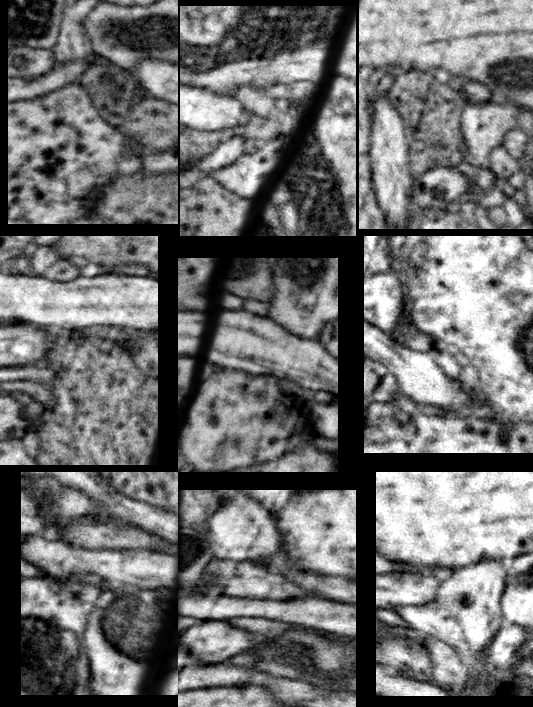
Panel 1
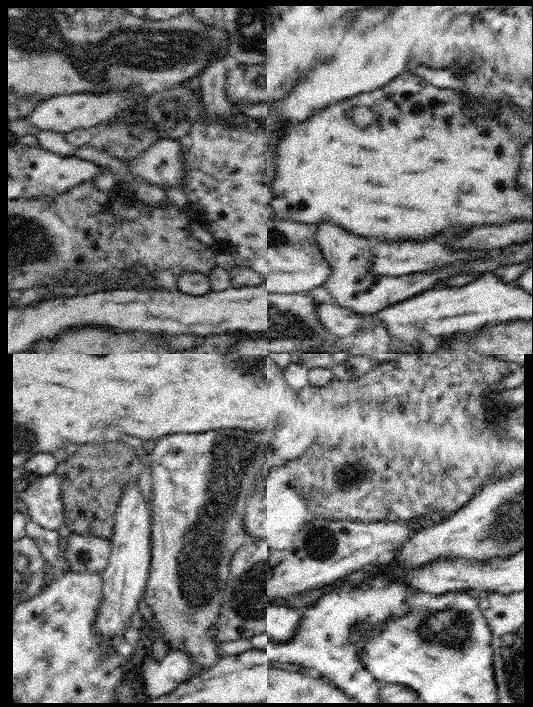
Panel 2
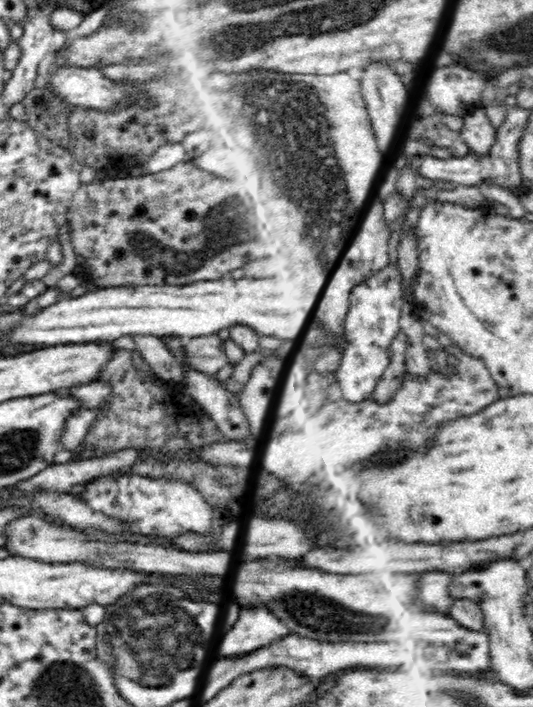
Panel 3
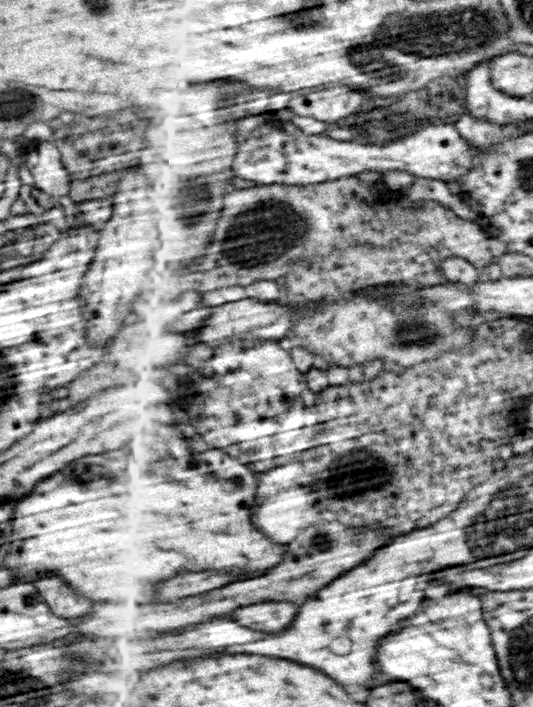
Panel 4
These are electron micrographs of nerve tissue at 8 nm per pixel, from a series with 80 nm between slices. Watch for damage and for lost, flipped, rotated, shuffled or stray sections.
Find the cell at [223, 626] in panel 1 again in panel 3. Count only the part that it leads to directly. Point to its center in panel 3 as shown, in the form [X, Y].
[255, 628]

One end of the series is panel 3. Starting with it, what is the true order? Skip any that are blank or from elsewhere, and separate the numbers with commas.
3, 1, 2, 4

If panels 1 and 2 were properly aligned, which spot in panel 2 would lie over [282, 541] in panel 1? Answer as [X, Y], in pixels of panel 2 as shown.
[504, 182]

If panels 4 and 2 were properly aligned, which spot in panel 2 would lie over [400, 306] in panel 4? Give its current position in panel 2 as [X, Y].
[131, 323]

